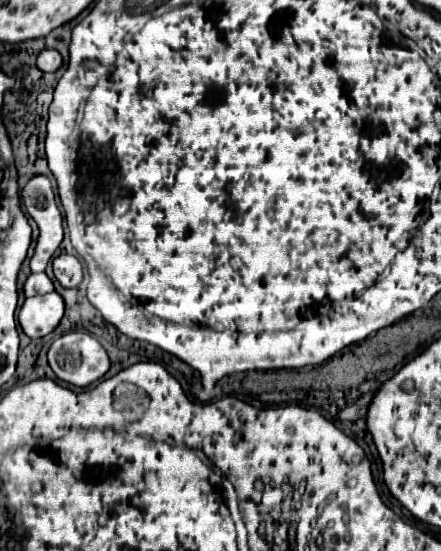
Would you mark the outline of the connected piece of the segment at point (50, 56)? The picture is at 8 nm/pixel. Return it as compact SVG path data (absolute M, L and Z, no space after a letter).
M44 49L44 51L38 55L36 65L38 65L44 73L52 73L52 71L56 71L56 69L62 65L62 55L60 55L56 49Z

